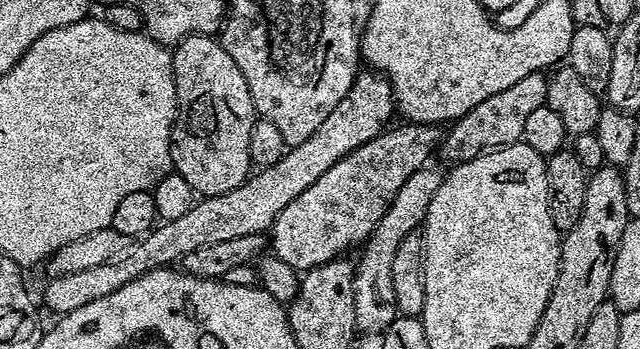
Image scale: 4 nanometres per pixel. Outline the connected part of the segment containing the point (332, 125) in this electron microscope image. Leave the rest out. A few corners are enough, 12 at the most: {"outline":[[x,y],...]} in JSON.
{"outline":[[365,68],[279,164],[194,201],[123,264],[50,277],[60,316],[195,248],[265,234],[327,168],[390,125],[393,89]]}

